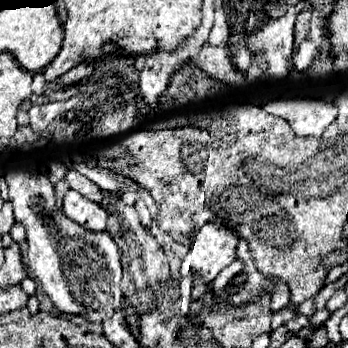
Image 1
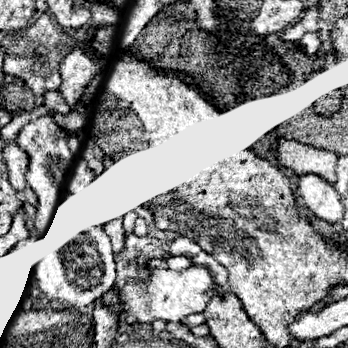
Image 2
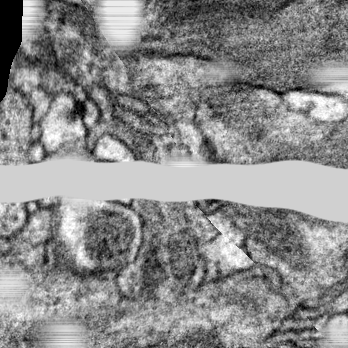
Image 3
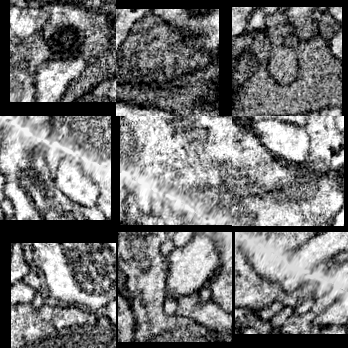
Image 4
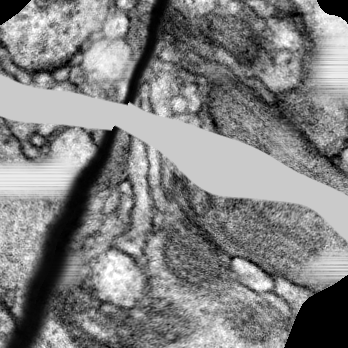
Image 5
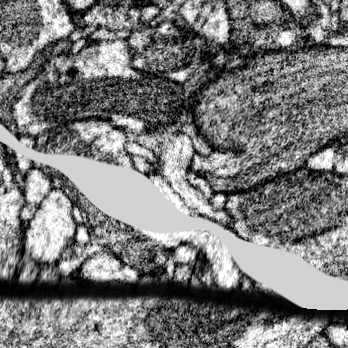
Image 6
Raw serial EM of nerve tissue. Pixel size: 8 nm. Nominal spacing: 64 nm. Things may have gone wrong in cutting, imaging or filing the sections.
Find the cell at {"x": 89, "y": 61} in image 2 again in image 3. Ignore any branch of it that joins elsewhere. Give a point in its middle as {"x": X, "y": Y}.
{"x": 117, "y": 76}

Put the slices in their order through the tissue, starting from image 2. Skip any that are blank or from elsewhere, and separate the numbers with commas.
2, 4, 1, 3, 5, 6

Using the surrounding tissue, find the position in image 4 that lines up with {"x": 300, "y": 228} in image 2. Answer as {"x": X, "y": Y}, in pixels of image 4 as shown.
{"x": 266, "y": 174}

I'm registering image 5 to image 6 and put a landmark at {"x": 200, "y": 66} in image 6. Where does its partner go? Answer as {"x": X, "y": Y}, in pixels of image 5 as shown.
{"x": 251, "y": 78}

